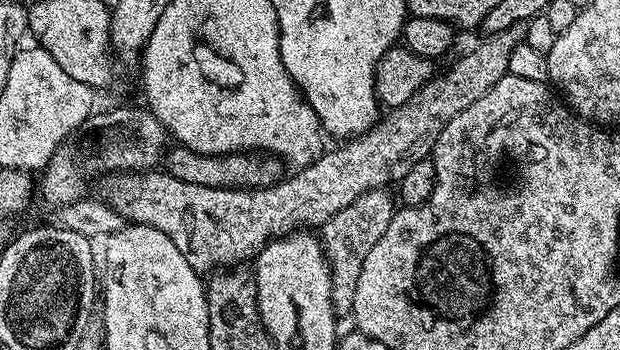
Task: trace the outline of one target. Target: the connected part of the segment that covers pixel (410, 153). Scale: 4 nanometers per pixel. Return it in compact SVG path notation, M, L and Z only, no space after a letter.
M521 24L484 36L484 41L476 49L469 50L444 77L441 75L428 81L425 87L421 87L409 100L401 103L401 107L384 112L374 128L367 133L344 140L340 149L328 148L313 163L309 163L304 169L294 170L290 174L292 177L284 176L274 185L262 189L222 189L185 183L171 178L164 171L111 171L104 176L107 178L103 181L102 200L114 207L128 222L152 225L157 231L169 235L177 251L185 255L185 263L189 263L189 267L193 267L197 274L207 275L212 270L254 262L259 252L276 237L285 237L308 227L322 227L330 217L337 215L337 211L341 211L341 207L349 207L349 203L365 195L365 191L394 186L416 163L428 160L434 154L441 131L449 127L450 121L461 115L461 111L465 111L469 103L477 103L477 99L481 99L481 95L485 95L485 91L489 91L493 83L508 76L509 54L513 47L524 44L526 35L526 24Z

